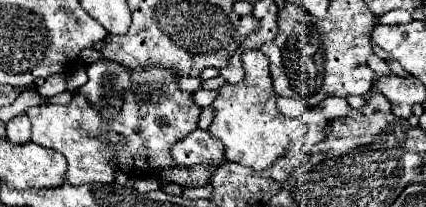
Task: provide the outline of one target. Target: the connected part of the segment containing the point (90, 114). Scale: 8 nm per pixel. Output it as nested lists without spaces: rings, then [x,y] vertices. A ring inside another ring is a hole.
[[[158,64],[138,72],[130,70],[130,78],[132,86],[124,90],[120,112],[112,120],[102,118],[102,114],[90,106],[84,94],[74,94],[68,106],[42,104],[26,110],[32,120],[32,142],[64,154],[68,162],[66,182],[114,184],[118,170],[136,170],[138,174],[130,174],[130,178],[158,178],[154,172],[178,168],[170,150],[178,140],[186,138],[198,128],[202,108],[194,102],[192,92],[178,88],[178,74]],[[108,132],[122,136],[124,144],[108,142]]]

